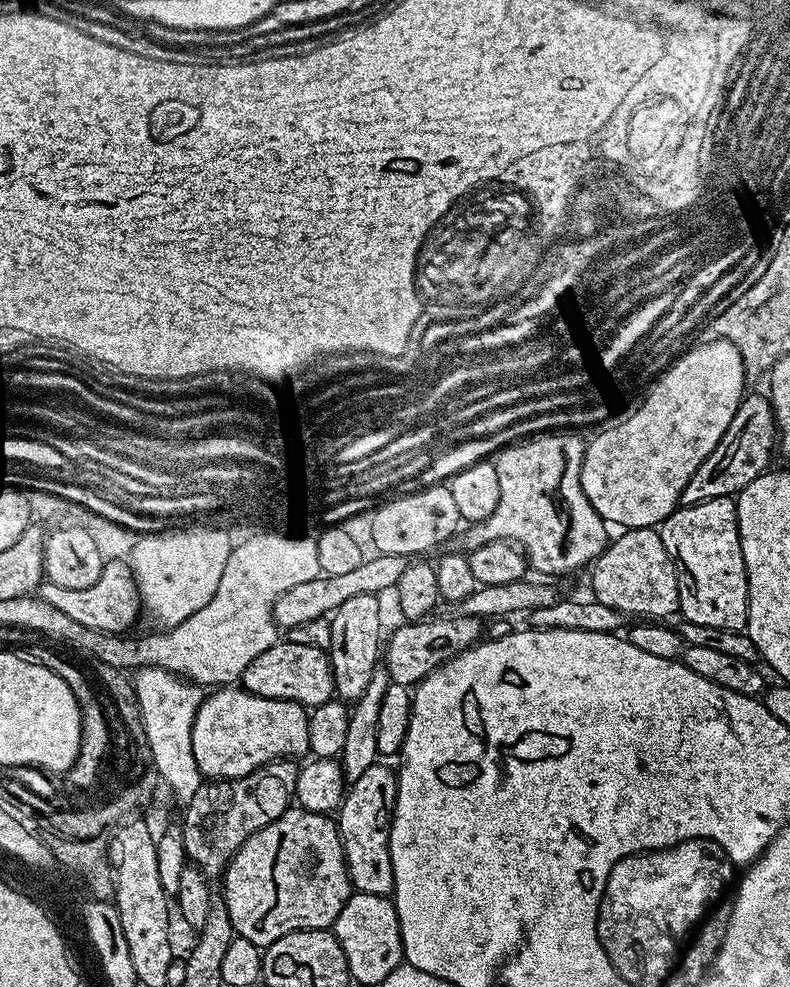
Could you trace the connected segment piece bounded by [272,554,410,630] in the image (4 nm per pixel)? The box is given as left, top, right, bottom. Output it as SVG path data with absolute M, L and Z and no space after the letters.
M372 554L369 560L368 557L361 559L360 564L346 574L336 570L331 574L321 574L310 582L301 582L291 590L286 590L272 603L272 619L280 630L302 626L302 622L323 620L349 598L375 596L384 594L387 588L388 591L395 589L398 578L402 578L402 570L406 570L409 562L409 557L398 554Z

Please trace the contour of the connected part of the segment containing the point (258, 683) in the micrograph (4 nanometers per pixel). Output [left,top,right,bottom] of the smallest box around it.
[242,639,334,709]

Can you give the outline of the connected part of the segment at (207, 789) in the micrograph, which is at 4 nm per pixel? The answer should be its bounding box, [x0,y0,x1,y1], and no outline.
[181,758,300,878]

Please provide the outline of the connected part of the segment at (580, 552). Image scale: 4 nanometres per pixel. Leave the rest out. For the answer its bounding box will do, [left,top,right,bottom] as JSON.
[463,434,610,578]

